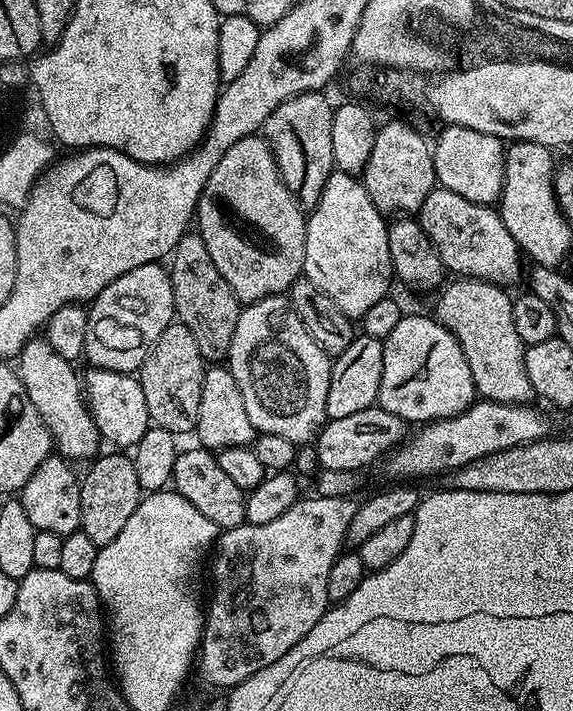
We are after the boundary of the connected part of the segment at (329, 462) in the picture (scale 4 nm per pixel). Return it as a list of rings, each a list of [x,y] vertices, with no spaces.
[[[379,406],[358,410],[358,414],[350,414],[346,418],[328,420],[314,441],[320,468],[359,473],[367,464],[372,464],[375,460],[383,461],[405,439],[404,428],[406,429],[405,420]]]

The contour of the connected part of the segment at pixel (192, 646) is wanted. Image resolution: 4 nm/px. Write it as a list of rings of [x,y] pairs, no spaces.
[[[161,490],[145,495],[141,499],[138,510],[134,510],[134,514],[130,514],[130,522],[126,522],[122,534],[118,534],[118,538],[114,538],[114,542],[110,542],[97,551],[90,579],[96,587],[96,593],[99,594],[100,603],[106,613],[106,624],[110,629],[110,664],[114,669],[117,681],[121,680],[123,676],[190,676],[198,660],[200,639],[204,637],[206,623],[206,608],[202,600],[200,604],[200,567],[204,564],[204,555],[207,552],[209,555],[213,551],[217,540],[217,526],[214,522],[210,522],[210,518],[206,518],[206,514],[202,514],[191,502],[186,502],[186,498],[182,498],[182,494],[178,494],[175,490]]]

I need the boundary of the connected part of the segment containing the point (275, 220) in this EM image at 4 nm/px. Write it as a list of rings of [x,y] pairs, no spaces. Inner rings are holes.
[[[263,135],[242,138],[242,142],[234,142],[234,146],[222,154],[222,162],[214,166],[214,174],[210,174],[202,190],[194,224],[200,227],[197,228],[198,234],[202,242],[206,242],[206,250],[210,250],[210,258],[214,258],[214,266],[218,266],[222,278],[230,282],[230,290],[234,290],[241,305],[257,304],[267,296],[287,293],[292,283],[301,279],[306,258],[306,212],[284,185],[272,149]]]

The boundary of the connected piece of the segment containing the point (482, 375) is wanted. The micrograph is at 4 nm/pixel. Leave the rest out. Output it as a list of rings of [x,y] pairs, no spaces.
[[[449,279],[435,293],[437,296],[434,318],[442,327],[451,332],[458,346],[462,346],[462,354],[466,354],[466,363],[470,365],[470,378],[474,378],[477,397],[493,400],[499,404],[528,404],[533,399],[534,393],[530,378],[526,374],[526,362],[524,361],[526,346],[522,338],[518,338],[518,330],[514,327],[513,297],[507,296],[504,292],[507,291],[501,285],[491,284],[485,280]]]

